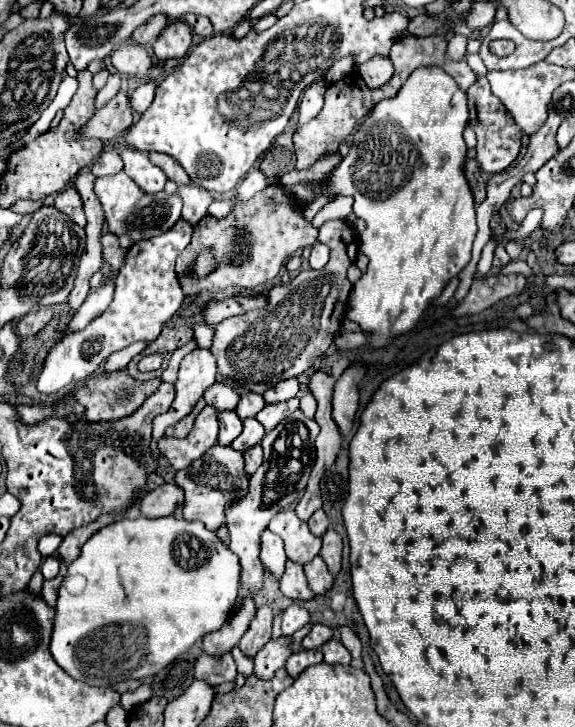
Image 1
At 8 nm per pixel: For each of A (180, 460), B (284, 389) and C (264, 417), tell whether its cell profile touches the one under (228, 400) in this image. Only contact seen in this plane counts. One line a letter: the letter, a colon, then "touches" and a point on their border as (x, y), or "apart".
A: touches (214, 406)
B: apart
C: apart

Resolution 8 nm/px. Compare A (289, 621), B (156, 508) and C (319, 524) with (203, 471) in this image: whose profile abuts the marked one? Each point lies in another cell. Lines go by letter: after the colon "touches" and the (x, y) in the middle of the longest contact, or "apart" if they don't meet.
A: apart
B: touches (183, 493)
C: apart

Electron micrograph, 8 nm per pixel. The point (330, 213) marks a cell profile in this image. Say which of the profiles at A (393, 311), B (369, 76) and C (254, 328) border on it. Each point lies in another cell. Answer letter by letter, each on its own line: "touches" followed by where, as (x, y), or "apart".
A: touches (352, 197)
B: apart
C: touches (331, 219)

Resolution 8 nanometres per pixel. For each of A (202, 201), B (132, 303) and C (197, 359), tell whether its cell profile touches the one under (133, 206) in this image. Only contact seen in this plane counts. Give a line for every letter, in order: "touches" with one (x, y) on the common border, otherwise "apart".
A: touches (181, 203)
B: touches (158, 234)
C: apart

